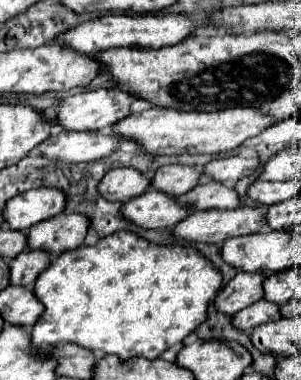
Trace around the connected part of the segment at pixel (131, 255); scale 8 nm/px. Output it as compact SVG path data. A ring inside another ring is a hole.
M118 231L100 239L92 247L78 247L66 251L50 261L50 267L38 275L34 295L44 305L44 313L30 331L34 347L54 347L58 343L76 343L84 349L116 355L120 361L132 357L156 359L174 343L182 343L200 323L206 321L208 301L222 287L220 271L210 265L196 249L180 245L154 245L142 237Z

